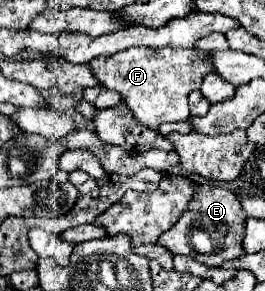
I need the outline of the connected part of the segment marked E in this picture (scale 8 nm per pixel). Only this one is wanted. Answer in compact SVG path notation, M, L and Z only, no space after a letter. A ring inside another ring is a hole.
M198 185L194 199L188 203L188 209L182 213L182 217L166 231L160 235L158 243L168 247L174 255L188 255L208 267L218 267L222 265L226 259L238 259L240 255L246 255L244 247L242 247L242 239L244 239L244 225L246 225L246 211L240 207L238 197L234 195L234 191L226 189L226 187L216 187L216 185ZM194 231L204 231L210 241L212 241L212 249L210 253L200 253L194 243L192 243L192 235Z

